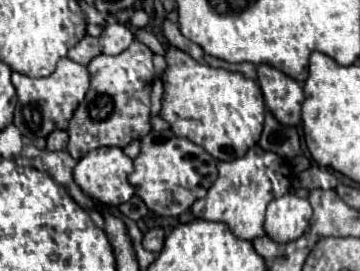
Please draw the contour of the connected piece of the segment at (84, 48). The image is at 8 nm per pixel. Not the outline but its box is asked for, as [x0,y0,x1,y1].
[66,35,102,65]

